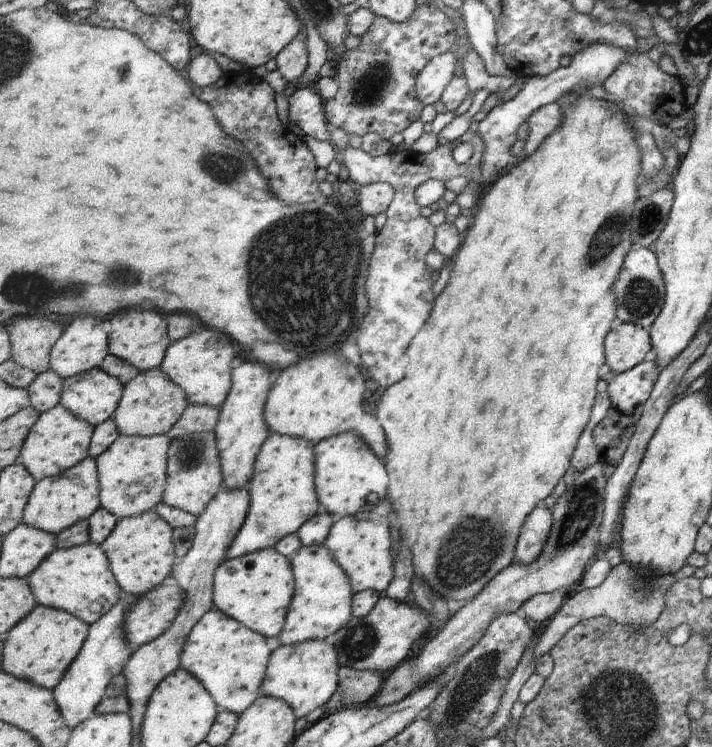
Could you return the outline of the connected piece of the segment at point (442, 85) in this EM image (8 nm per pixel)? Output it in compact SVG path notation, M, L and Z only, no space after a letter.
M458 49L438 55L418 75L418 99L424 106L434 105L442 100L443 94L455 77L457 62L460 62Z

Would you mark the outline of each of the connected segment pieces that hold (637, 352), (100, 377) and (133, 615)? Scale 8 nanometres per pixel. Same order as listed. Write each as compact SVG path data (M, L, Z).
M622 323L606 339L606 364L619 374L636 368L645 362L654 348L650 333L640 325Z
M101 368L65 380L62 404L83 421L96 427L114 417L125 386Z
M173 581L141 595L126 614L126 638L133 650L166 634L185 602L186 592Z

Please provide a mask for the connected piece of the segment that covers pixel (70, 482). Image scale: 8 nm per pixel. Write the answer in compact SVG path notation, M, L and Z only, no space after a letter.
M88 457L86 461L82 461L72 470L67 470L67 473L37 482L26 507L24 523L57 536L79 522L88 520L101 508L98 462L92 457Z

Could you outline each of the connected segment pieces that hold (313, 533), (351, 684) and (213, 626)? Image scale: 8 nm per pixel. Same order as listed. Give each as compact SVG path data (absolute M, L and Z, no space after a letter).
M353 431L317 443L314 452L315 485L319 503L326 512L311 518L311 521L298 531L298 538L305 547L324 545L337 519L375 510L387 500L389 486L389 474L385 464L373 454L365 440Z
M341 667L338 671L340 679L338 692L326 705L329 710L339 710L363 705L374 701L385 684L388 674L381 671L359 671L350 667Z
M214 608L191 632L180 668L193 674L203 684L220 709L241 716L262 696L262 685L273 653L265 636Z

